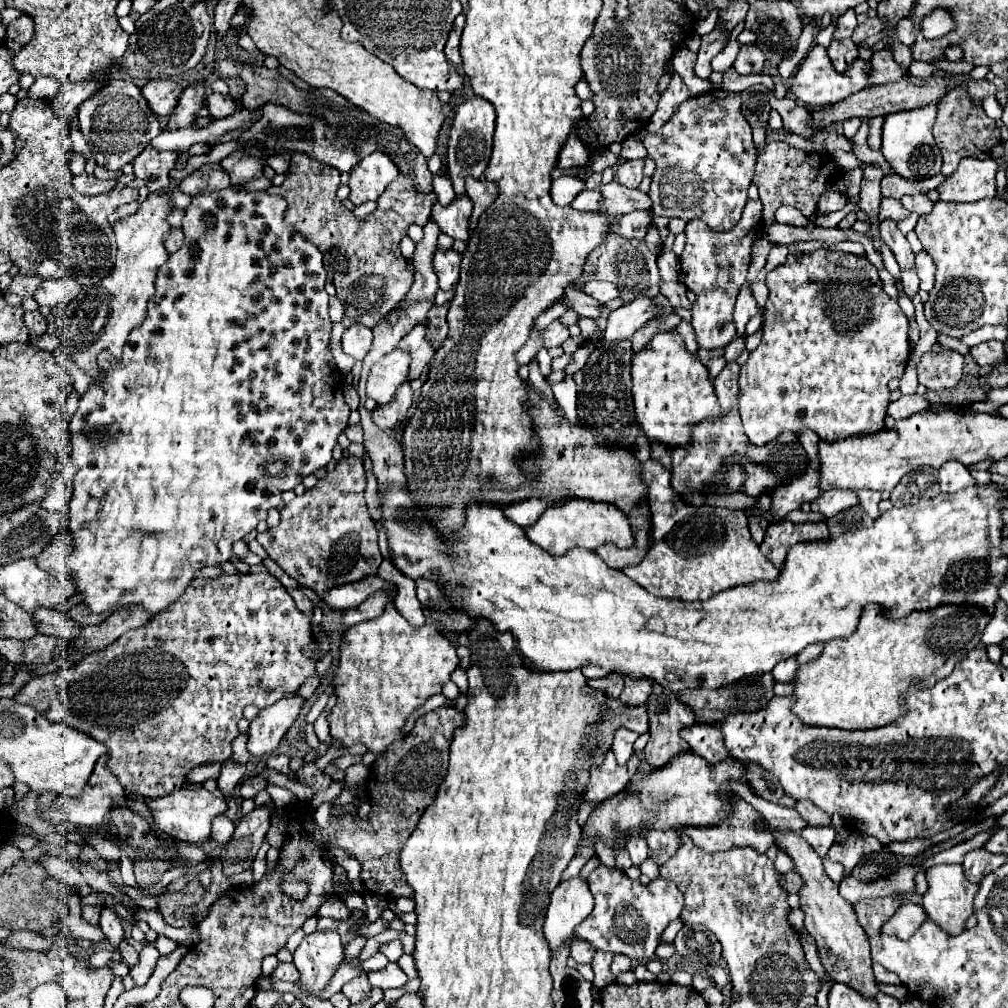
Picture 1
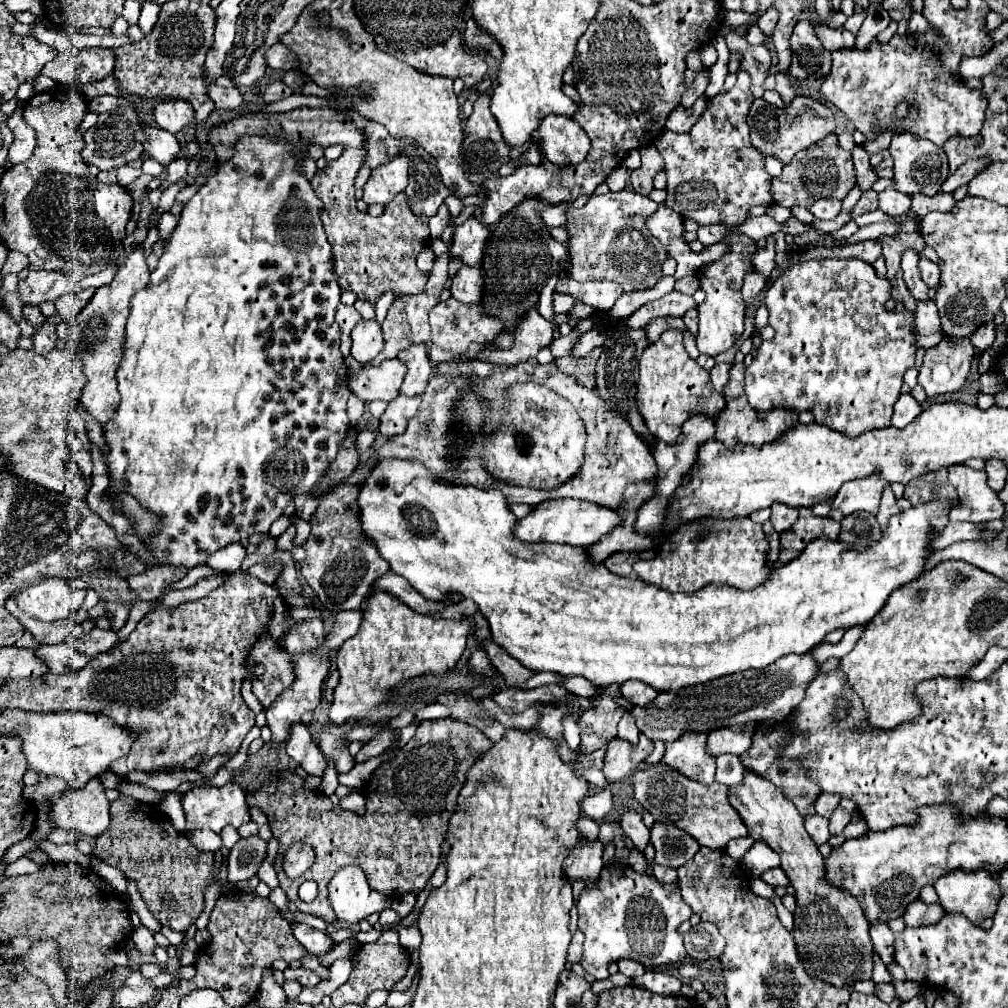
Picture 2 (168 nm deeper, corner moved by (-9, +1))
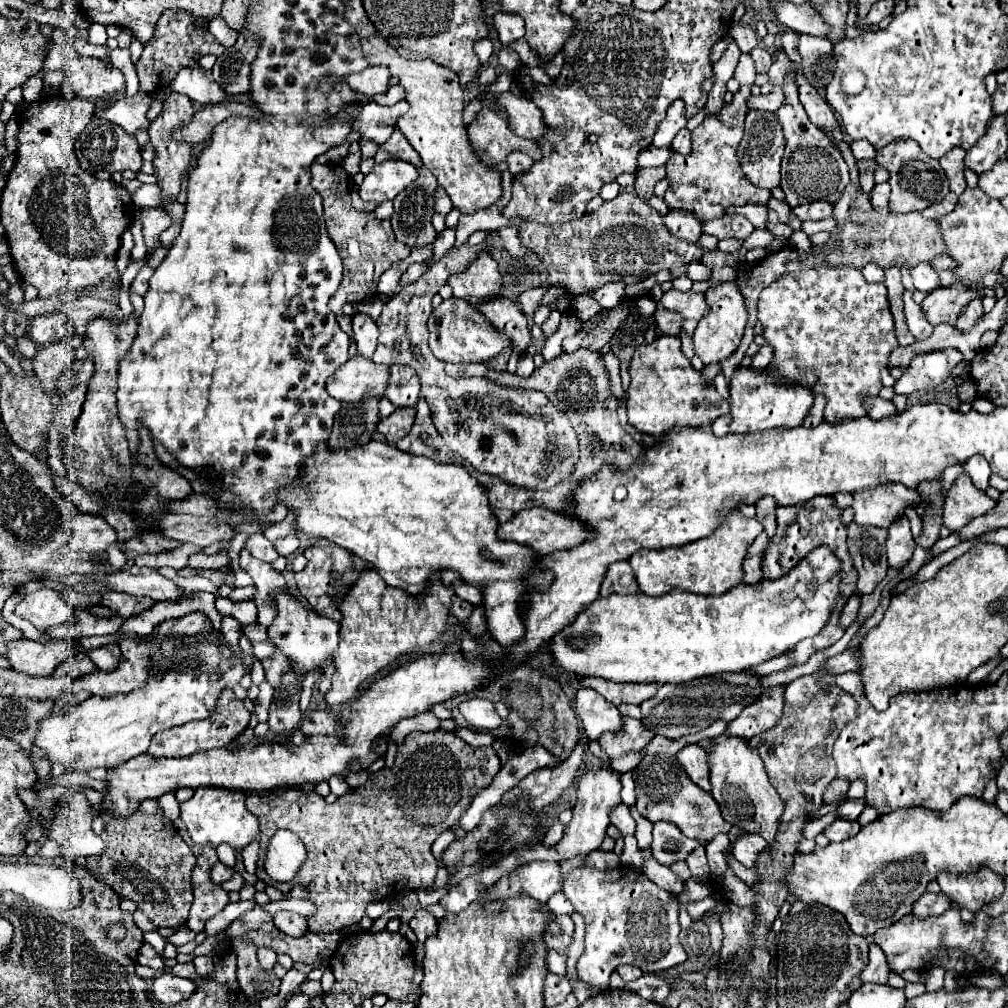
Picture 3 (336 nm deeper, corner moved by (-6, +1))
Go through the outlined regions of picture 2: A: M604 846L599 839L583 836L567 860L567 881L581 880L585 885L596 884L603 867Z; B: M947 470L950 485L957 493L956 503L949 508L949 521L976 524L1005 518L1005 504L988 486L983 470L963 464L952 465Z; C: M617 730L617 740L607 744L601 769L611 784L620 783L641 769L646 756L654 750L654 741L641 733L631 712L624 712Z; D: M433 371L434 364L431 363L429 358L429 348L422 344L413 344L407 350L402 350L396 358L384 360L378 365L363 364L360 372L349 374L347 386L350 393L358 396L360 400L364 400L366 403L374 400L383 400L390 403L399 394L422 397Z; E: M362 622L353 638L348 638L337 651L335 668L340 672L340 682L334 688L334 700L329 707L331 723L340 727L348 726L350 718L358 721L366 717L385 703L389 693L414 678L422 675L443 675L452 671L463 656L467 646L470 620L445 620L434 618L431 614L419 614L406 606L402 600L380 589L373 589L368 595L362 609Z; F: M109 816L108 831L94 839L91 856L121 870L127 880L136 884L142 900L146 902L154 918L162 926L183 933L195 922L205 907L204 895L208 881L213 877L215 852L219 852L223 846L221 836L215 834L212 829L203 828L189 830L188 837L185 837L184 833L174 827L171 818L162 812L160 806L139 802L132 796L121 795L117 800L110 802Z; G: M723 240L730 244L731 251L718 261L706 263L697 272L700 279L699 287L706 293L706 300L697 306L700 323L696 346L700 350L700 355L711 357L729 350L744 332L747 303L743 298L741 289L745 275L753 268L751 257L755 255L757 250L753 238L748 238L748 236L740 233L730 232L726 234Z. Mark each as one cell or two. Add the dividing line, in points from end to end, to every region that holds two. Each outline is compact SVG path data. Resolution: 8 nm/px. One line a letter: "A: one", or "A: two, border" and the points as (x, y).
A: one
B: one
C: two, border (641, 733), (638, 736), (638, 740), (632, 744), (625, 739), (617, 738)
D: two, border (397, 357), (406, 368), (398, 391), (399, 393)
E: one
F: two, border (187, 837), (198, 849), (214, 854)
G: one

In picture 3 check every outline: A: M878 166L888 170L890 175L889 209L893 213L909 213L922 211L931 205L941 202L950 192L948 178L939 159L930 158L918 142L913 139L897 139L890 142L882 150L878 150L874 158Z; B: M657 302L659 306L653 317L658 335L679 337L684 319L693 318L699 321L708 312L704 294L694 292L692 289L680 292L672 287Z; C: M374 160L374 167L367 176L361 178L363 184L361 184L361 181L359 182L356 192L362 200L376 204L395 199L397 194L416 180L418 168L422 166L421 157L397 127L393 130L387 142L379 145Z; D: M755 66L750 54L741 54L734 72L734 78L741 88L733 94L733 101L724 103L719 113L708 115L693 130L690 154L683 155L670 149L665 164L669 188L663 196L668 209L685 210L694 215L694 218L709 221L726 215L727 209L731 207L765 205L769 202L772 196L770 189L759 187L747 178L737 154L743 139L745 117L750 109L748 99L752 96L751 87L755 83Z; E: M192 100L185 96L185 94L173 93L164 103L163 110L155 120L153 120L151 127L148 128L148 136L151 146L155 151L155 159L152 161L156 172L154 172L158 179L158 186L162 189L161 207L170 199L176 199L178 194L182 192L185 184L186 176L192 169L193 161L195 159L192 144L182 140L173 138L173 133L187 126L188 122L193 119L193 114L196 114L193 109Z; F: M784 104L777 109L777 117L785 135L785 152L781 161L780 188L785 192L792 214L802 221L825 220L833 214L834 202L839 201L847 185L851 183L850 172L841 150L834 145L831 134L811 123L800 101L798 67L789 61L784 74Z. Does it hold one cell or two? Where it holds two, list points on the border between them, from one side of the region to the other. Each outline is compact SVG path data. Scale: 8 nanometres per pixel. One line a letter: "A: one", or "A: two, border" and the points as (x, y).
A: one
B: two, border (659, 306), (677, 312), (683, 319)
C: two, border (375, 165), (387, 159), (403, 159), (409, 161), (417, 169)
D: one
E: one
F: two, border (833, 204), (828, 201), (813, 200), (793, 208)

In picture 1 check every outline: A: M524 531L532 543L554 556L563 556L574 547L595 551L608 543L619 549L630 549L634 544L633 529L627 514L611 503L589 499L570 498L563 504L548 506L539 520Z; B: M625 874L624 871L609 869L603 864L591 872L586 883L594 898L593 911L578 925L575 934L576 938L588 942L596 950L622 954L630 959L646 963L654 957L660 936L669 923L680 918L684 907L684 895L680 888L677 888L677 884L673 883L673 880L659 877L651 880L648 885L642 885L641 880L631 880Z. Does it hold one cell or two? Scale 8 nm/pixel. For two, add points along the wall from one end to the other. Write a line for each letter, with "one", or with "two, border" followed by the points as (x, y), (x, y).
A: one
B: one

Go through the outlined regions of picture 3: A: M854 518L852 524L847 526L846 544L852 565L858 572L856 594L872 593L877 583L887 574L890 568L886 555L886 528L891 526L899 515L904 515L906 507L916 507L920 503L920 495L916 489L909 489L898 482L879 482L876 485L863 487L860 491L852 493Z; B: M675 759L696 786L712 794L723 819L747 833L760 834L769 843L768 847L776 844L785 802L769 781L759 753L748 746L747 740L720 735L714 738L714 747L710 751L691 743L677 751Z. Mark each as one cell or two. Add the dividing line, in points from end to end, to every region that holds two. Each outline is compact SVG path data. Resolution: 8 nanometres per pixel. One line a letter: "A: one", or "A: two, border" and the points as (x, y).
A: two, border (853, 523), (876, 525), (885, 529)
B: two, border (708, 751), (710, 771), (710, 791)

